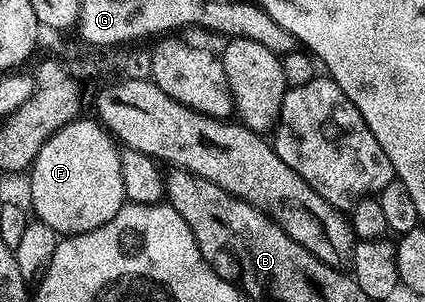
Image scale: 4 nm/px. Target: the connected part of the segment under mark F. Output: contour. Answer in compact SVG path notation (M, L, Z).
M80 116L75 121L65 124L37 152L34 164L31 165L31 206L35 209L34 217L40 222L49 224L56 234L70 236L84 234L101 228L101 224L109 224L117 216L117 212L125 204L126 190L122 183L121 150L116 139L112 137L106 126L98 121L90 122L86 116Z

